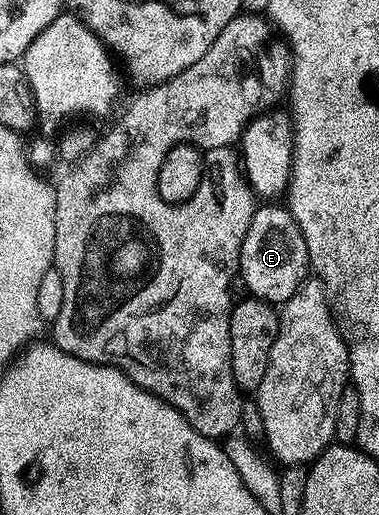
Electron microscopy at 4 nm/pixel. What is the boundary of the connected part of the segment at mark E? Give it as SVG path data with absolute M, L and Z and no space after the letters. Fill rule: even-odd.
M256 206L253 217L249 221L249 229L245 233L245 241L239 254L239 270L241 283L248 287L254 298L264 303L282 305L308 278L311 262L305 245L305 237L297 225L297 221L286 206Z

